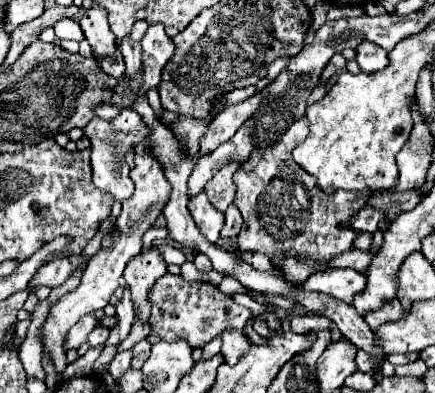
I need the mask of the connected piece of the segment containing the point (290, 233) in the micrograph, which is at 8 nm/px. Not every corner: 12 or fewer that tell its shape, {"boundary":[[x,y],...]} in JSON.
{"boundary":[[301,118],[233,174],[241,252],[313,262],[353,248],[371,192],[315,190]]}

